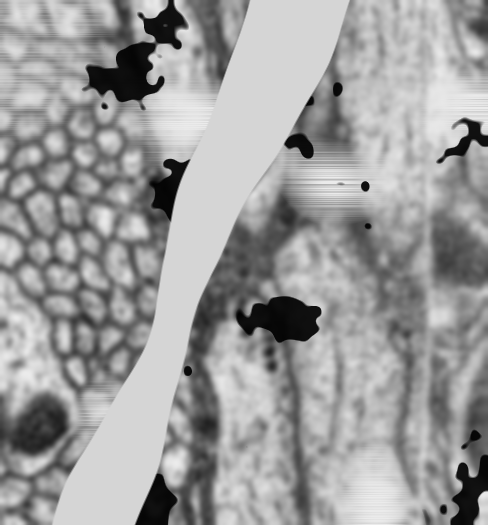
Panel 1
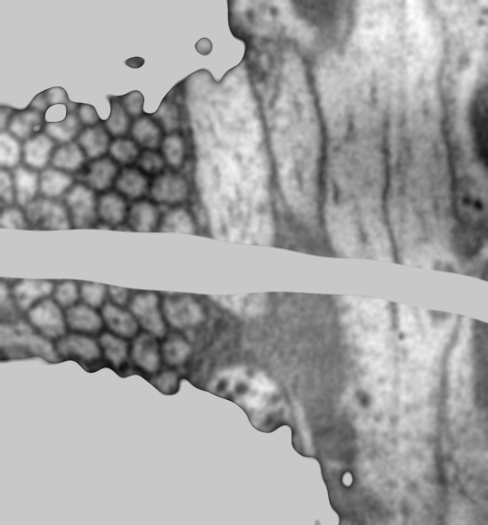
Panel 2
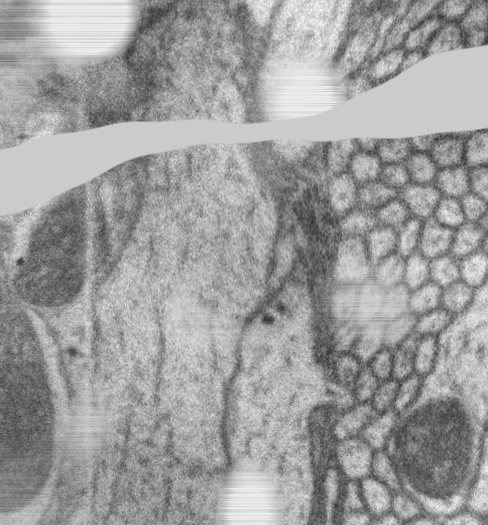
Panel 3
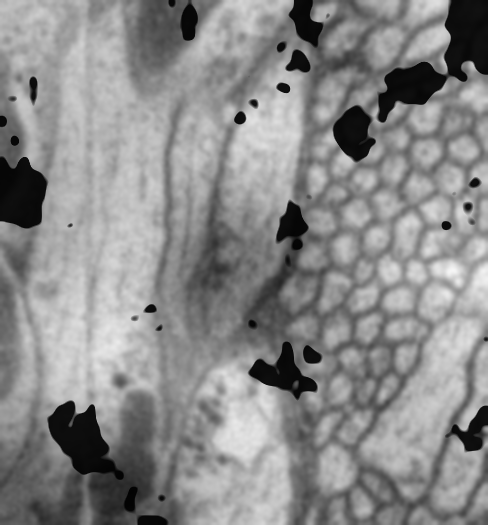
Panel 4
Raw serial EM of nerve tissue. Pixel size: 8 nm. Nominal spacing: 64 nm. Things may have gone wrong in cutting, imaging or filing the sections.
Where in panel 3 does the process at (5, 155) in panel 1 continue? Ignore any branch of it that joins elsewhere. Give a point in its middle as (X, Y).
(483, 183)

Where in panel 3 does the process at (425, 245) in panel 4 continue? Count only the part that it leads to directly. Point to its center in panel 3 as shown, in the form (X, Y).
(469, 235)

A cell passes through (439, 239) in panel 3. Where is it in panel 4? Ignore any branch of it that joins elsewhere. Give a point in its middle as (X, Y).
(405, 231)

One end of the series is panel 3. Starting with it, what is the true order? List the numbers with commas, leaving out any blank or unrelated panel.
3, 1, 2, 4

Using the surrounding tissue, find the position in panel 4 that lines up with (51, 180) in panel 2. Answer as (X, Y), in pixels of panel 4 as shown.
(439, 204)

